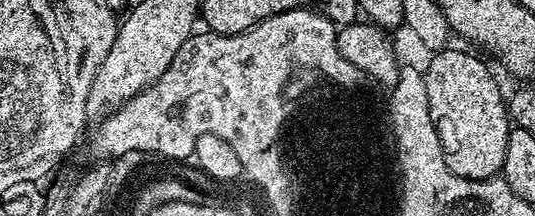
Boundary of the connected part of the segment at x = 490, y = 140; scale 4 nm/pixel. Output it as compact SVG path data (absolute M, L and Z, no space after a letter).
M447 46L436 51L427 68L423 72L425 78L425 94L429 94L429 114L435 123L435 129L441 142L441 150L445 158L445 166L453 170L453 174L464 176L470 180L489 180L498 177L505 162L505 146L509 142L509 134L513 127L507 111L505 92L499 89L497 81L491 77L487 69L486 59L478 60L476 53L462 52L459 48Z

